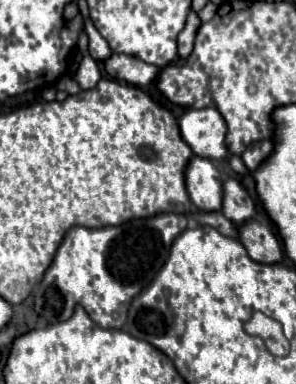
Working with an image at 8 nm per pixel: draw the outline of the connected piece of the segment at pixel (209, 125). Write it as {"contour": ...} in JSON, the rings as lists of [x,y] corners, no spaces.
{"contour":[[[189,108],[179,120],[179,128],[195,156],[223,160],[229,154],[225,146],[227,126],[217,108]]]}

